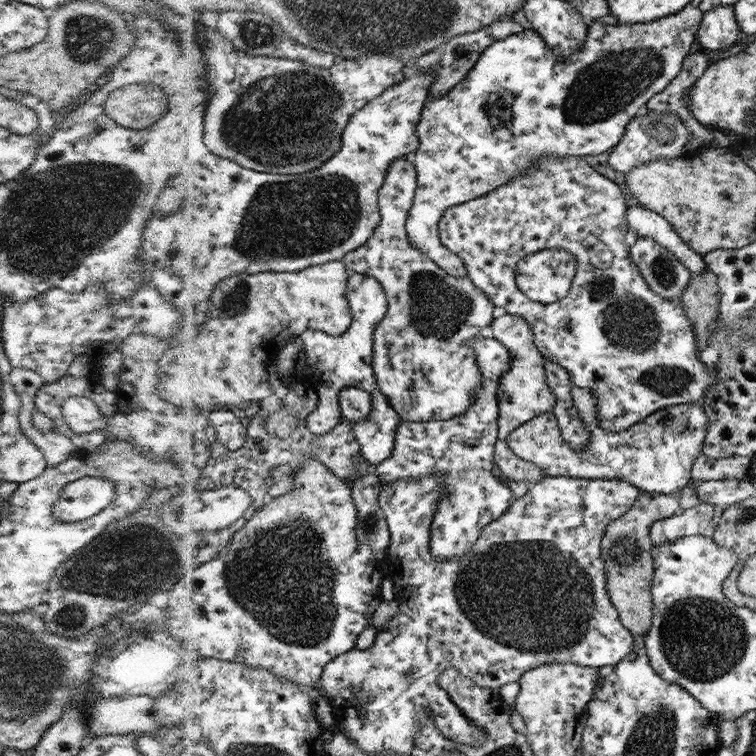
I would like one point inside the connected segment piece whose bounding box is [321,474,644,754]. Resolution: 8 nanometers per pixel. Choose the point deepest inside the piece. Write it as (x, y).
(532, 591)

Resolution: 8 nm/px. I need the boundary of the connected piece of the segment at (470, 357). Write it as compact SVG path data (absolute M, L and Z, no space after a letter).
M410 157L400 158L390 167L386 182L381 190L381 213L383 216L380 223L379 230L376 231L372 237L363 247L351 252L346 256L345 261L348 268L352 272L359 272L360 274L367 274L377 278L386 289L386 294L389 300L389 311L385 319L380 323L376 329L375 342L376 356L374 356L374 368L376 368L376 377L379 378L380 389L391 399L391 404L395 406L396 411L400 413L405 421L410 422L432 422L432 420L450 420L454 416L464 416L464 412L468 412L468 408L472 408L472 403L475 403L475 392L482 388L484 384L483 370L480 369L479 360L474 357L475 349L472 349L472 344L480 338L485 338L488 334L488 326L494 322L495 316L498 314L499 309L491 302L491 300L468 278L452 276L447 273L443 268L428 256L419 250L411 241L411 235L407 231L407 224L411 215L412 207L414 206L417 190L419 187L419 171L417 166L413 163Z

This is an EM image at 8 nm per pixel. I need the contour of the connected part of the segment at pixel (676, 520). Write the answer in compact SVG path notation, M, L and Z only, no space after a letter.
M708 503L681 510L674 516L659 520L651 527L652 543L654 546L664 546L683 536L712 536L717 515L715 505Z

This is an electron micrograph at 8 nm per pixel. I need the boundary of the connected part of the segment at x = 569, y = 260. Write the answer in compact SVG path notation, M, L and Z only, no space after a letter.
M544 249L519 260L515 280L518 287L532 300L540 303L555 303L566 298L578 271L581 254L564 249Z

